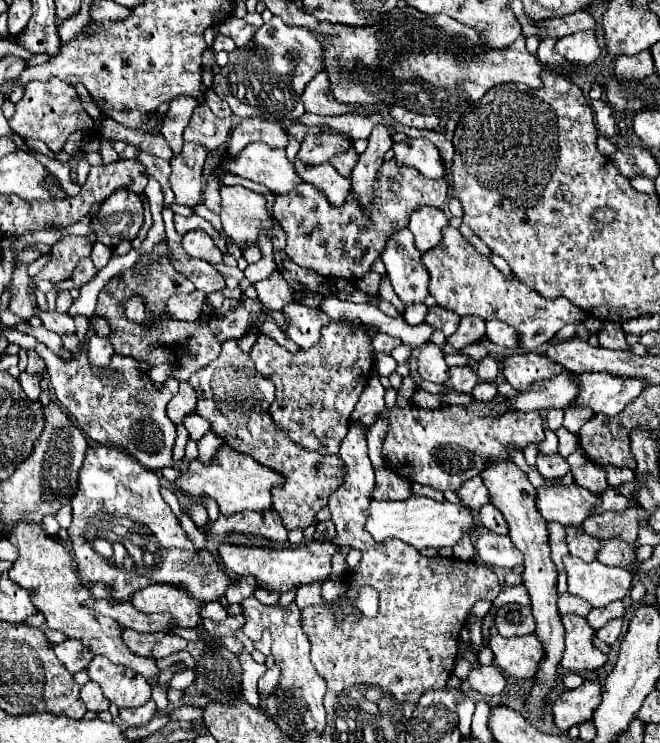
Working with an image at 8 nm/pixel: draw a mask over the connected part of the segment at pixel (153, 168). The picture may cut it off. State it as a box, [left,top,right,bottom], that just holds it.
[138,152,174,206]

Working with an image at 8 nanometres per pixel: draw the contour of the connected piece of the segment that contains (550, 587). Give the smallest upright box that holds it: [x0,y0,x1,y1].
[480,458,564,716]

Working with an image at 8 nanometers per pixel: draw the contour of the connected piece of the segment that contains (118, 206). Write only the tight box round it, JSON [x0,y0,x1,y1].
[92,188,144,248]

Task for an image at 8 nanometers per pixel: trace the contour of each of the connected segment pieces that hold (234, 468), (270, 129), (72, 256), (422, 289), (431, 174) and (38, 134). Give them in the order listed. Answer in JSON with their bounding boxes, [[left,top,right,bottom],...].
[[174,446,282,516],[228,118,288,156],[30,234,94,290],[382,228,430,306],[392,138,446,178],[10,78,102,152]]

